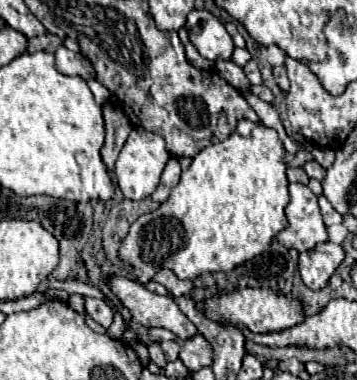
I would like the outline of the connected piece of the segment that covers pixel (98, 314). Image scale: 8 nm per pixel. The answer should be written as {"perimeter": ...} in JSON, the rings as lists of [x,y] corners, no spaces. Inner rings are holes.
{"perimeter":[[[87,298],[85,300],[85,308],[89,312],[89,316],[99,322],[103,328],[109,328],[113,322],[113,310],[99,298]]]}

